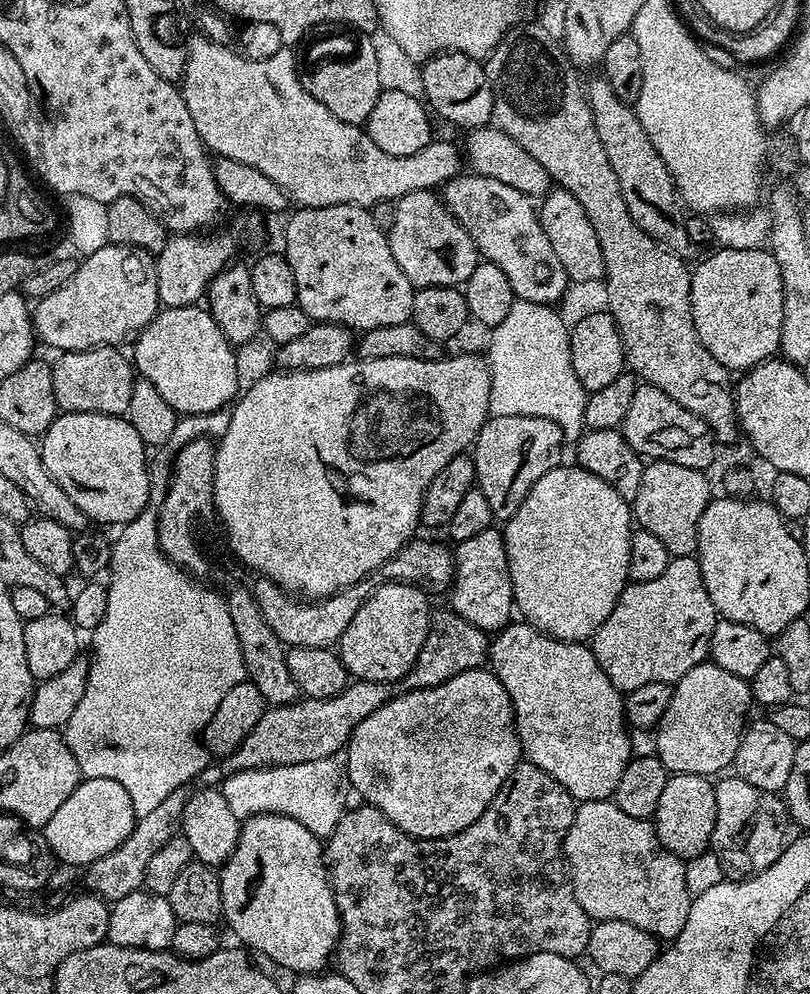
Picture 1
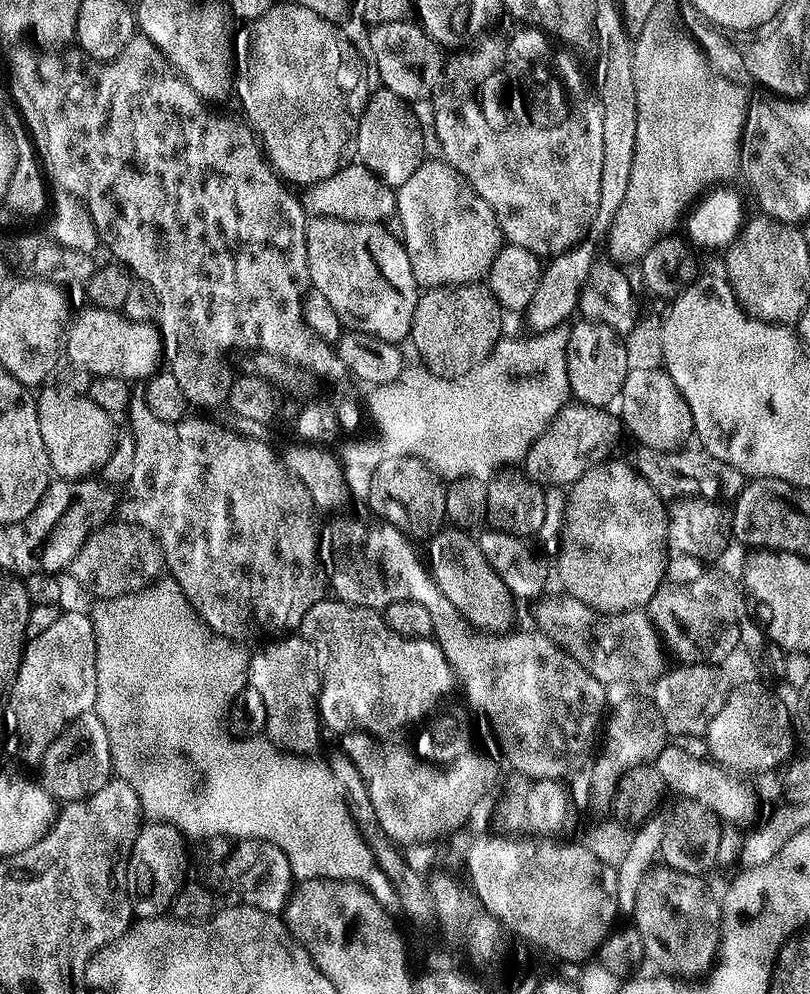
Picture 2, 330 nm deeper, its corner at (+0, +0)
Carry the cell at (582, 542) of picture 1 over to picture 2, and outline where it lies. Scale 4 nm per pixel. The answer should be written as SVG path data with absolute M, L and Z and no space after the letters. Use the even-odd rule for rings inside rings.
M605 459L593 463L580 478L570 485L568 509L564 512L564 533L560 536L560 557L554 560L554 572L564 583L563 591L586 602L599 612L635 612L647 609L650 598L665 583L664 571L668 565L668 510L660 497L624 460Z

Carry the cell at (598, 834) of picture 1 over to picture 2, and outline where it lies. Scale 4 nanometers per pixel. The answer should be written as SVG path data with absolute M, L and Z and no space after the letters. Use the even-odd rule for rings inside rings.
M667 866L653 867L636 899L634 927L640 932L644 955L668 978L700 976L717 963L720 950L720 906L699 876L682 874Z

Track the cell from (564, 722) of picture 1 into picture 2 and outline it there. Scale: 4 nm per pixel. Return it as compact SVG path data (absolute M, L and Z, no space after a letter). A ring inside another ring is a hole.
M455 526L441 528L427 541L426 563L438 590L442 590L442 594L446 594L446 598L450 598L450 602L454 602L454 606L458 606L458 610L462 610L462 614L475 628L481 628L484 632L503 634L513 627L512 619L516 616L518 604L510 594L510 590L506 590L506 582L502 582L502 578L498 578L498 574L494 574L494 566L490 566L490 562L486 562L486 554L482 554L479 539L472 535L471 531Z

